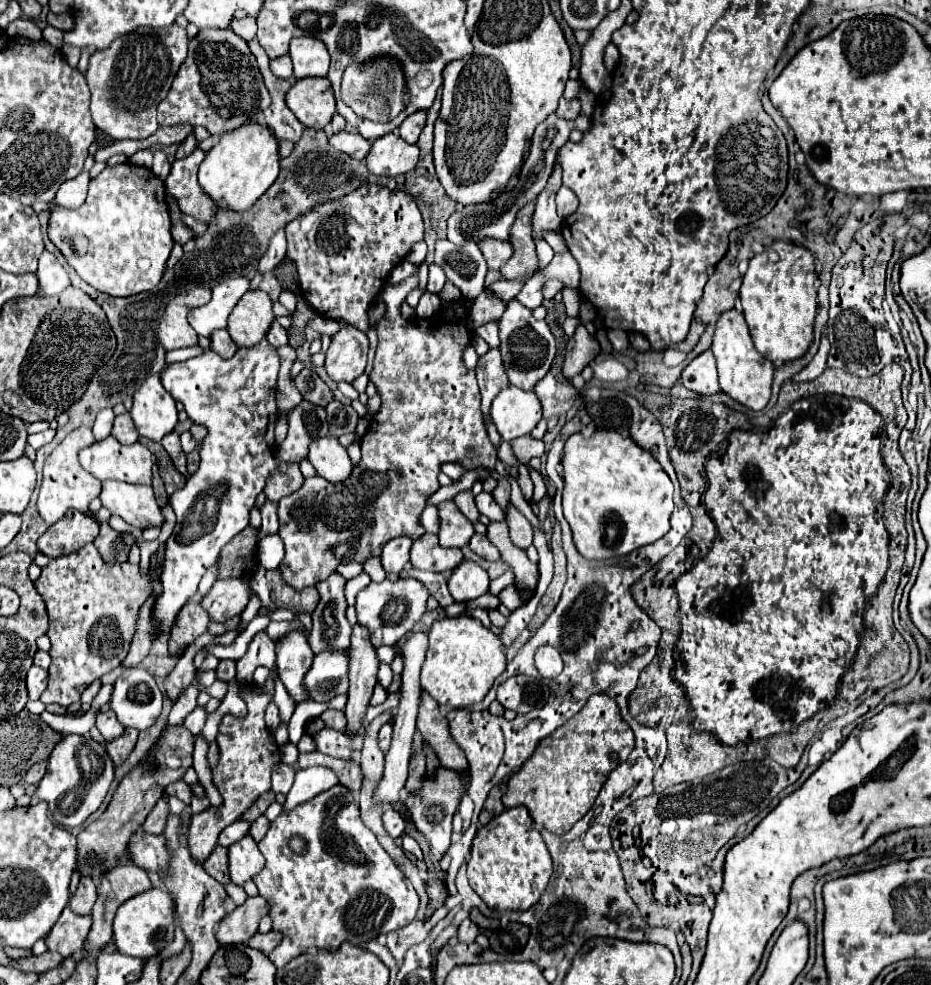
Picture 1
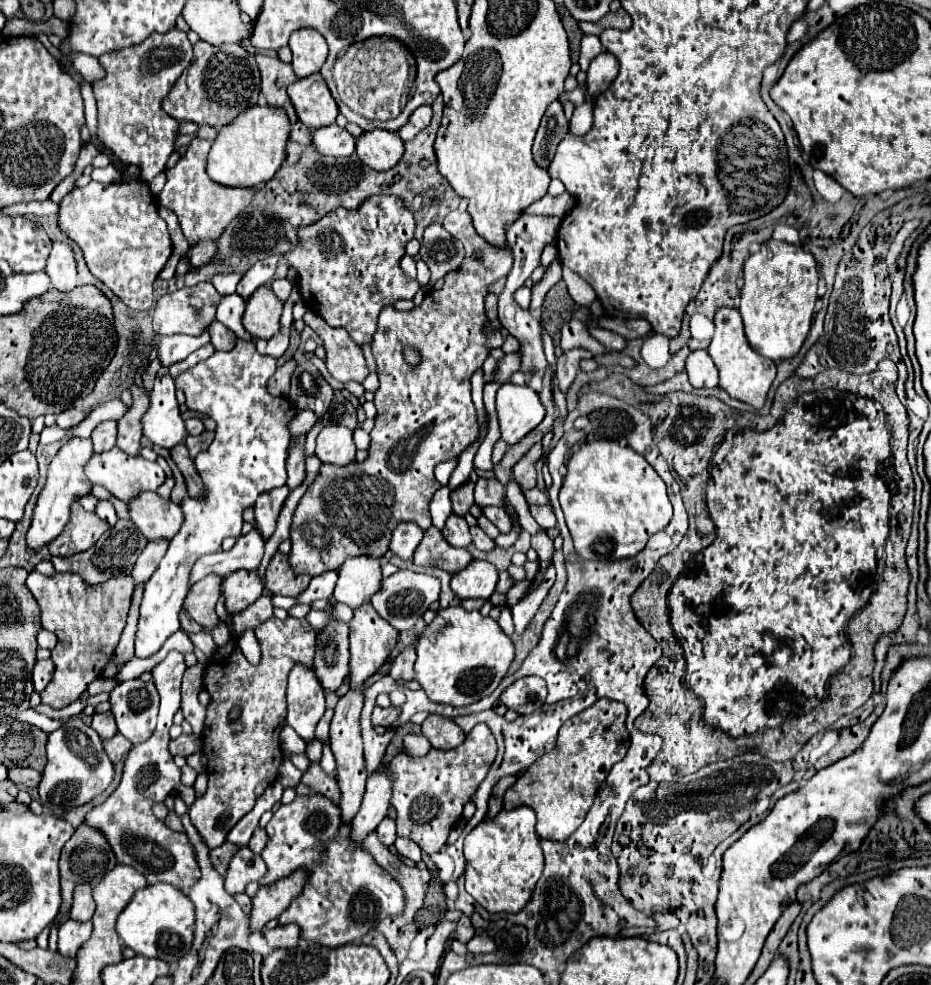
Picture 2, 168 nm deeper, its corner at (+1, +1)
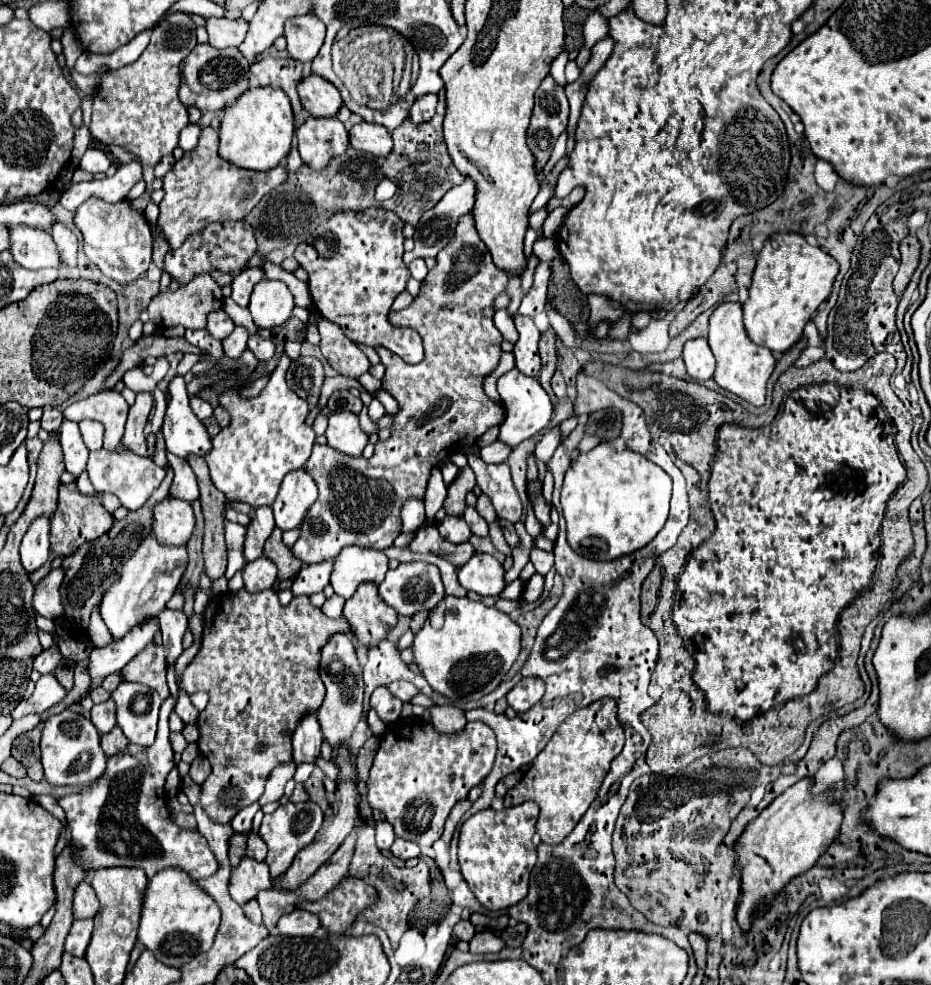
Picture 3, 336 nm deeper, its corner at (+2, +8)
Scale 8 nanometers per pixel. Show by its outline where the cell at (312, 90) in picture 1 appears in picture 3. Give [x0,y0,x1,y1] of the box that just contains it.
[299,75,343,117]

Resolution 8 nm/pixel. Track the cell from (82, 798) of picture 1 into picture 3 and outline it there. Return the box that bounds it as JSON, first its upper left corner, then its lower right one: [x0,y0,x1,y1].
[41,709,107,785]

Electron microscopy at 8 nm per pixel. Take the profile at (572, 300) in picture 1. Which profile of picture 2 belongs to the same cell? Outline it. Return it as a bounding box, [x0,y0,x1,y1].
[556,348,594,392]

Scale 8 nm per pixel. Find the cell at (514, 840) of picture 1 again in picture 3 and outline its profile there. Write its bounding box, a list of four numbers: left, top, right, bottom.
[459,801,539,911]

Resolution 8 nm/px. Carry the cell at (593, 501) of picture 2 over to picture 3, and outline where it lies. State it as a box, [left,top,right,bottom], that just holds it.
[561,443,671,561]

